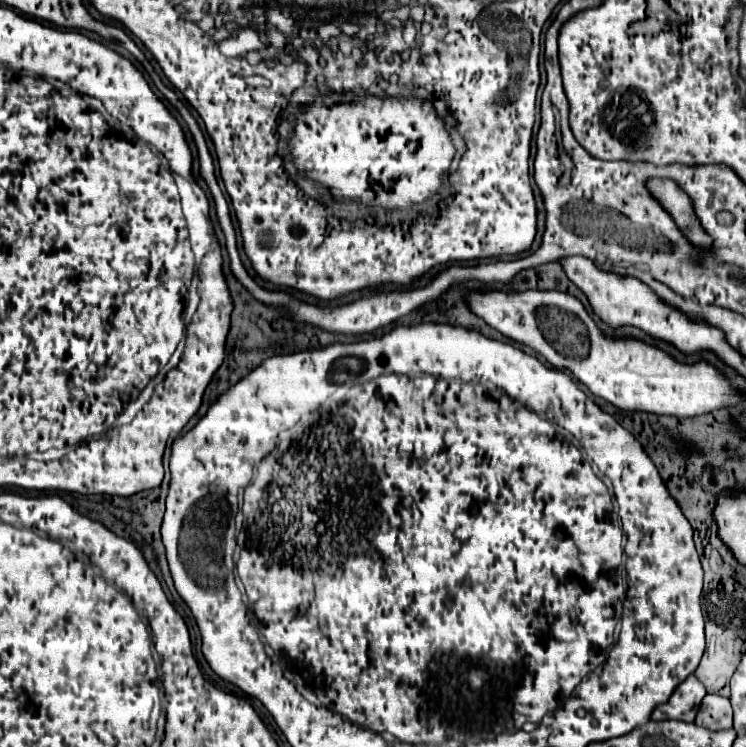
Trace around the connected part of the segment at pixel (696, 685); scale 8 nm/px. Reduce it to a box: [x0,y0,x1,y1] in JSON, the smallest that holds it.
[652,675,706,723]

